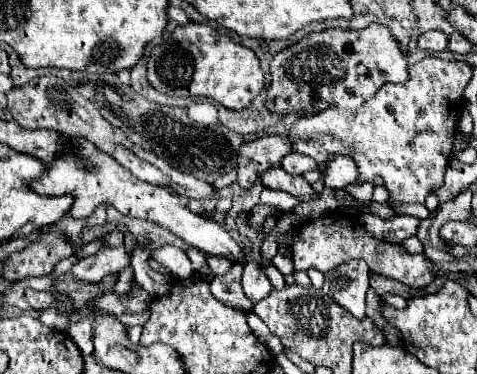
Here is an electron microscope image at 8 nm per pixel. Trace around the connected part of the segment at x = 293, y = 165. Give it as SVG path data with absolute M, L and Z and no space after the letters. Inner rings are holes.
M290 152L288 156L284 156L284 160L282 160L280 166L282 166L286 172L294 174L294 176L300 176L300 174L306 172L306 170L316 170L316 162L314 162L312 158L300 156L300 154L296 154L296 152Z

